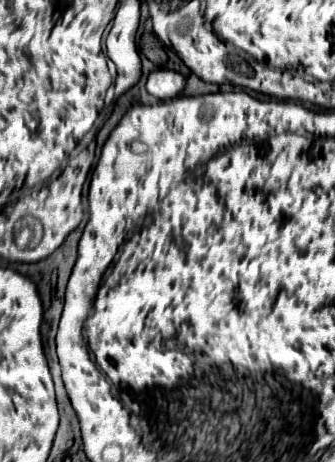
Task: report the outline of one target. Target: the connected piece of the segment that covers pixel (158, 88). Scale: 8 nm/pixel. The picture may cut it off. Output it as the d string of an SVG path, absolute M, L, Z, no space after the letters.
M155 69L149 79L147 79L147 91L161 99L161 101L169 101L169 99L175 99L179 97L185 87L187 87L187 81L181 73L177 71L171 71L171 69Z

